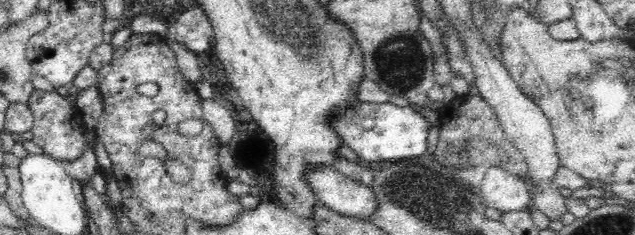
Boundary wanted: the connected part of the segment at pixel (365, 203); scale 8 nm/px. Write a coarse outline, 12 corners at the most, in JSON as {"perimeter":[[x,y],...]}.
{"perimeter":[[310,167],[303,180],[334,212],[376,212],[372,189],[334,167]]}

